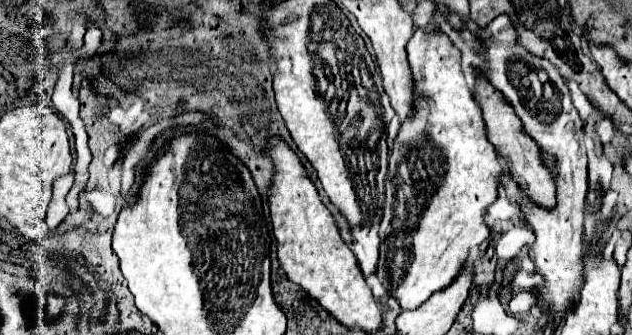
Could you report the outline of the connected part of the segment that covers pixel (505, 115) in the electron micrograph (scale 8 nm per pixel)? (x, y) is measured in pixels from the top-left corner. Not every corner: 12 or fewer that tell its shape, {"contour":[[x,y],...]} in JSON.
{"contour":[[484,76],[476,84],[490,142],[512,178],[550,208],[556,186],[538,144]]}

